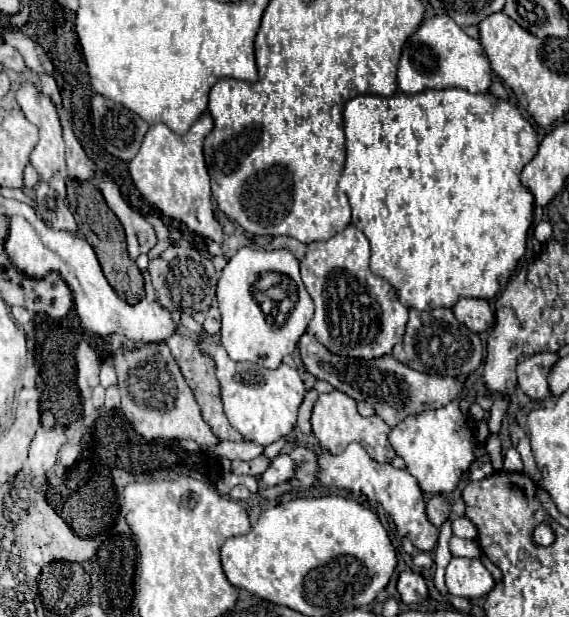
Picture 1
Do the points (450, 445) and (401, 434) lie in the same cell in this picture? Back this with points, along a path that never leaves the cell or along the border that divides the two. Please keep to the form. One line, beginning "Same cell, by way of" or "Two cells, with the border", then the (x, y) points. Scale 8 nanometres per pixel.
Same cell, by way of (410, 451)

